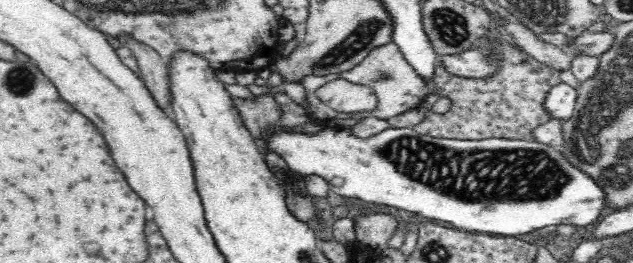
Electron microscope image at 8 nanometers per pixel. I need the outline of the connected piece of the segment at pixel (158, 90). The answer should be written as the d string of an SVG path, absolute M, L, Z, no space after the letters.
M131 34L125 38L125 48L129 48L133 52L133 56L139 62L139 76L145 80L147 88L153 92L155 100L159 102L159 106L167 112L167 116L173 116L173 108L171 108L171 100L169 100L169 78L167 78L167 66L165 66L165 58L151 48L149 44L135 40Z

